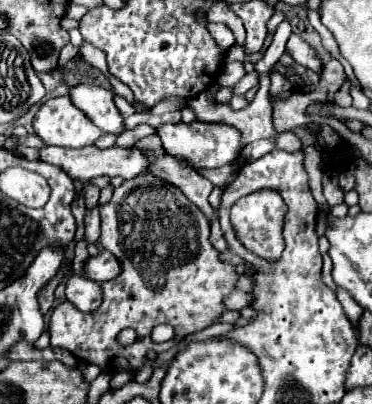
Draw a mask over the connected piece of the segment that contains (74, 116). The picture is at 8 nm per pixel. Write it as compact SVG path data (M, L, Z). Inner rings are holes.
M70 97L48 99L36 113L32 127L46 145L60 147L88 147L94 145L102 131L82 115ZM58 141L58 143L56 143Z

